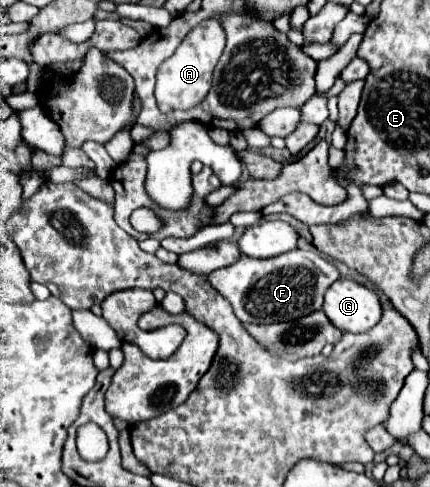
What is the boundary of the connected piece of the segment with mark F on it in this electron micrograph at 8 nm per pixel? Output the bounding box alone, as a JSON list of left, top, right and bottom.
[207,250,339,324]

